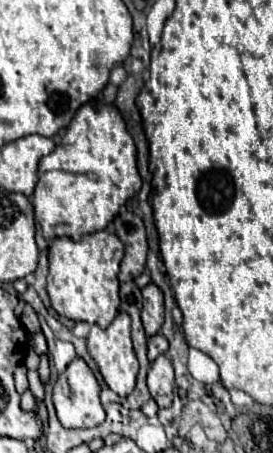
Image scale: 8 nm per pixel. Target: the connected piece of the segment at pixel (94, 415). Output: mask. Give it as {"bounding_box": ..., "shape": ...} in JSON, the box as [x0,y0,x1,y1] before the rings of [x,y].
{"bounding_box":[53,369,105,429],"shape":[[[89,369],[89,383],[81,383],[81,389],[69,381],[65,373],[59,375],[53,385],[53,403],[57,417],[65,429],[89,429],[105,421],[105,411],[99,403],[99,383]]]}

